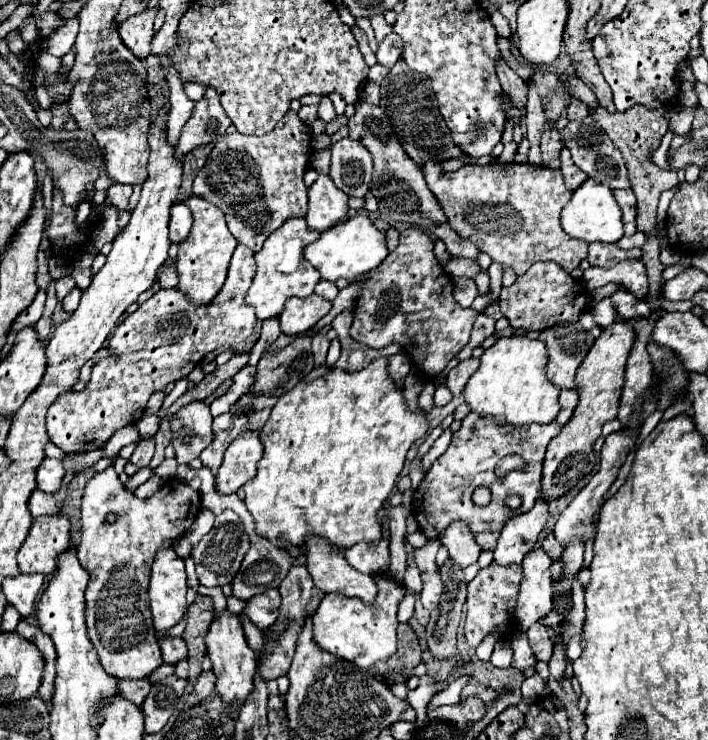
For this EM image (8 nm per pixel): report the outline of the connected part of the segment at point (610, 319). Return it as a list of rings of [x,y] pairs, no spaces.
[[[609,296],[593,306],[593,320],[595,320],[595,324],[605,328],[605,326],[613,324],[615,318],[617,318],[617,310],[613,308],[613,302],[611,302]]]

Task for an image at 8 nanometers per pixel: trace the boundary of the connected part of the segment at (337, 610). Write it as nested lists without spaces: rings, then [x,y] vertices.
[[[375,576],[379,594],[373,604],[363,604],[357,598],[325,594],[317,612],[313,614],[313,640],[325,652],[357,664],[361,670],[369,670],[371,664],[387,660],[395,654],[395,630],[397,630],[397,604],[405,596],[405,588],[389,576]]]

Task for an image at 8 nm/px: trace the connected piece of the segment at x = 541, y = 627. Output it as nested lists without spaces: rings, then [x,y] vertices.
[[[539,620],[533,628],[525,630],[525,634],[529,638],[529,646],[535,650],[537,660],[547,662],[551,658],[551,654],[553,654],[553,646],[551,646],[551,640],[549,640],[549,634],[547,634],[545,624]]]

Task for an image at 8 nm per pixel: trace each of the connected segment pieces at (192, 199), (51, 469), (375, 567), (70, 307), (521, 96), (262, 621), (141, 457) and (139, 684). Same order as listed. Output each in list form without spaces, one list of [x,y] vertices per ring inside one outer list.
[[[189,196],[185,200],[185,204],[193,212],[193,228],[191,228],[189,236],[179,244],[179,254],[177,254],[177,262],[175,262],[175,270],[177,270],[177,278],[179,278],[177,288],[187,296],[187,300],[191,304],[209,304],[213,300],[213,296],[217,296],[217,292],[225,284],[229,260],[237,246],[237,240],[229,232],[229,228],[225,224],[225,216],[217,206],[205,202],[197,196]]]
[[[47,458],[45,462],[41,462],[41,468],[37,468],[37,488],[53,494],[61,488],[63,476],[65,476],[65,470],[61,460]]]
[[[383,538],[377,546],[369,546],[365,542],[355,544],[353,548],[343,550],[343,556],[355,570],[373,574],[389,572],[389,540]]]
[[[73,288],[65,298],[63,298],[63,310],[67,312],[73,312],[77,306],[79,306],[79,298],[81,298],[81,290],[79,288]]]
[[[503,58],[497,60],[497,76],[501,86],[505,88],[505,92],[509,92],[513,96],[515,106],[525,114],[525,100],[527,100],[527,84],[507,66],[507,62]]]
[[[269,590],[269,592],[263,592],[263,594],[253,596],[253,600],[247,600],[243,614],[245,614],[259,630],[265,630],[265,628],[269,628],[269,626],[275,624],[279,604],[281,604],[279,592],[277,592],[277,590]]]
[[[141,440],[141,442],[137,444],[133,456],[131,456],[131,462],[133,462],[135,466],[139,466],[139,468],[149,466],[149,462],[151,462],[151,458],[153,458],[153,450],[155,450],[155,442],[153,442],[153,440]]]
[[[147,678],[145,680],[119,680],[119,692],[137,706],[143,704],[145,696],[149,694],[149,688],[151,684]]]

